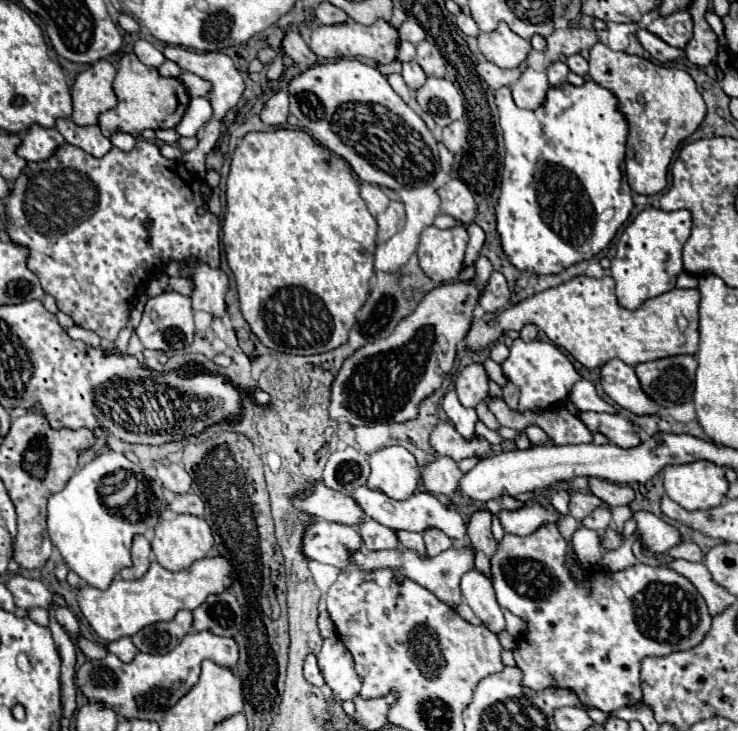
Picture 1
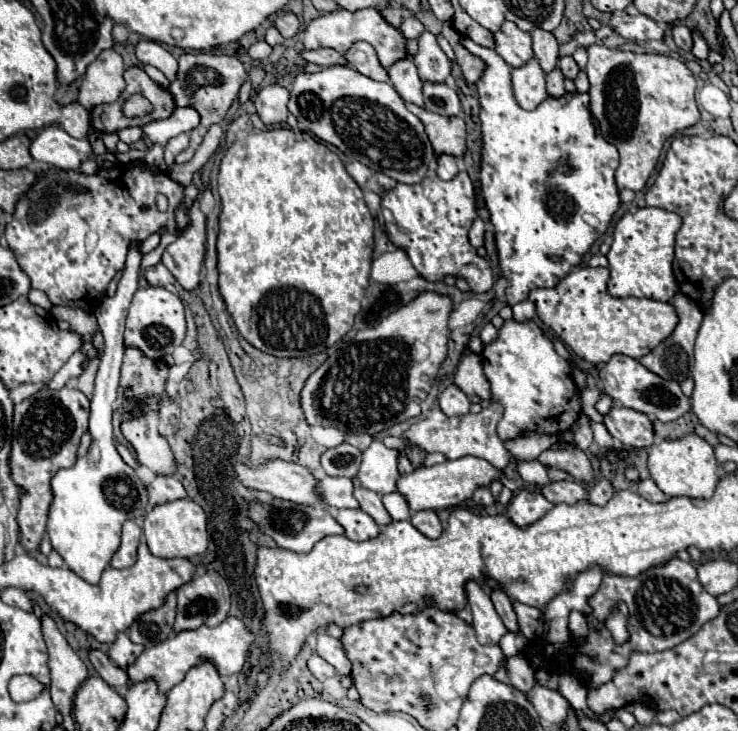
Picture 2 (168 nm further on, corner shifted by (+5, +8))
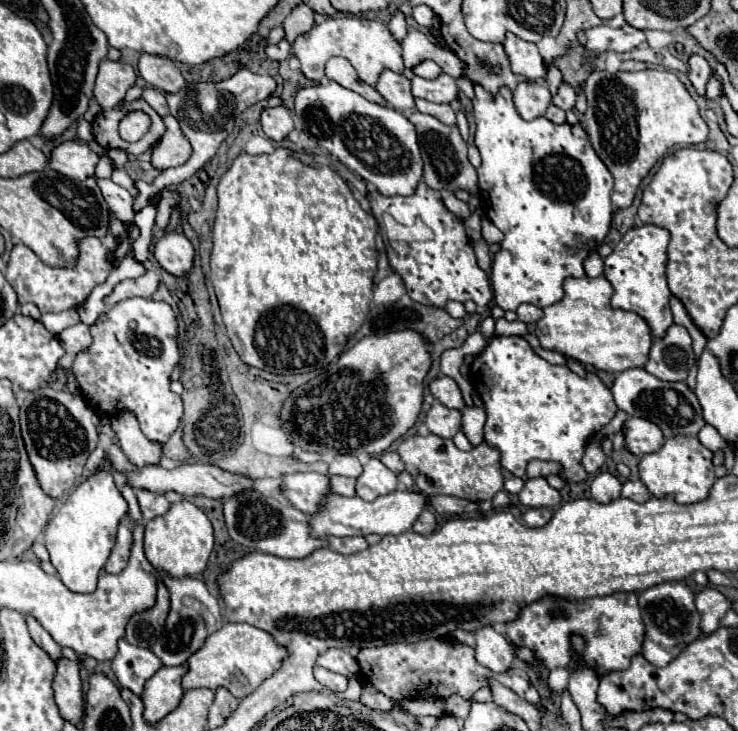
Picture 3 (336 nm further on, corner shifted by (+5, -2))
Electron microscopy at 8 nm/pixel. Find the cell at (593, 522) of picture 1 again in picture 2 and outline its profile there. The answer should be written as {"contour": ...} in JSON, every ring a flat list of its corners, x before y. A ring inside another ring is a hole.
{"contour":[[608,479,596,481,594,487,590,489,590,501,594,501,596,505,606,505,612,495,614,495,614,487]]}

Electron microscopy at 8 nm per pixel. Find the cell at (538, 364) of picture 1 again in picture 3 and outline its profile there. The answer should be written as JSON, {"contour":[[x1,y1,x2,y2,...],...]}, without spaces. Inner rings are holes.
{"contour":[[496,335,486,349,472,361,468,379,476,393,480,395,488,421,484,425,486,441,496,447,502,455,502,467,510,471,516,477,524,477,526,465,534,459,542,461,558,461,562,465,562,479,566,481,584,481,586,471,580,465,580,457,590,443,592,435,600,431,602,425,606,425,616,409,616,403,612,399,612,393,598,375,588,373,588,377,578,377,572,373,566,365,552,365,540,355,536,355,530,347,530,343,524,337,500,337]]}

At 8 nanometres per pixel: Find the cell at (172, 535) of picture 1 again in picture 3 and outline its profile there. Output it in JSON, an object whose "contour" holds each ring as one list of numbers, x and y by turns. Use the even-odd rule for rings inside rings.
{"contour":[[176,501,166,515,154,517,144,529,146,559,170,577,190,577,204,571,214,548,214,531,210,519,190,501]]}

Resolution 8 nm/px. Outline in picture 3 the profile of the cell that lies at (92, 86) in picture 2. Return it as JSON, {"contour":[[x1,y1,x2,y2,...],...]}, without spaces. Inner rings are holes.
{"contour":[[102,61,100,71,96,75,94,83,94,99,100,103,102,109,112,109,116,107,124,97,130,85,134,85,136,73,130,65,122,61]]}

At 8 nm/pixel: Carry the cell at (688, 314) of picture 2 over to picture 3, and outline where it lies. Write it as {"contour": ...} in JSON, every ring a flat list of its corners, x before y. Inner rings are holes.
{"contour":[[672,325,664,337,654,339,644,369,662,381,686,381,694,363,692,357,694,351,688,331,682,325]]}

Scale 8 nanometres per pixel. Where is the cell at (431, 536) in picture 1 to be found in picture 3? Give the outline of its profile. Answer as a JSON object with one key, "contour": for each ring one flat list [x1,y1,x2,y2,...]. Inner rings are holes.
{"contour":[[424,509,422,515,418,517,418,521,414,523,412,531,420,533,420,535,430,535,432,531,436,529,436,519,434,519,434,513,430,509]]}

